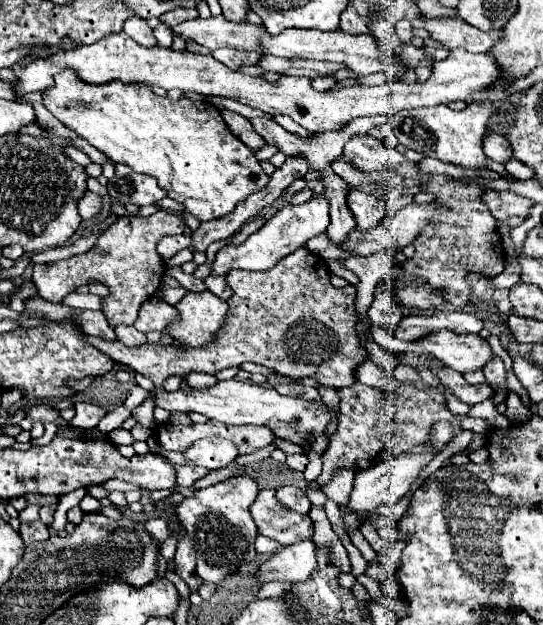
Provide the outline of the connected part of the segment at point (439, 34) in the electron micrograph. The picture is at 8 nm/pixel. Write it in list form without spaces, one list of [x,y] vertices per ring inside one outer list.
[[[460,18],[426,20],[426,30],[432,34],[432,40],[442,42],[446,48],[464,48],[470,52],[490,52],[502,34],[502,30],[482,34],[482,30],[468,26]]]

